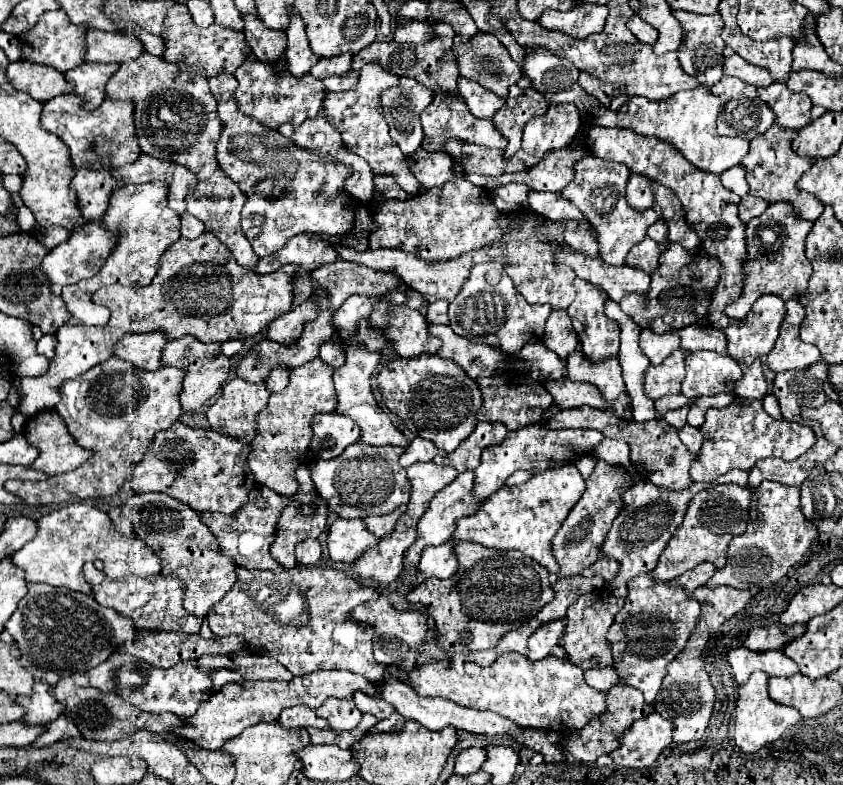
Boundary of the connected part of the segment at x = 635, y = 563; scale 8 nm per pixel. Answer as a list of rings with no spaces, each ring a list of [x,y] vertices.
[[[730,470],[730,474],[724,474],[722,478],[716,478],[716,482],[694,482],[690,484],[690,488],[674,492],[674,490],[664,490],[658,488],[650,482],[636,482],[630,490],[626,490],[624,494],[624,506],[618,514],[618,518],[614,520],[610,532],[606,534],[600,552],[608,558],[614,558],[620,562],[622,570],[624,570],[624,582],[622,582],[622,598],[624,594],[628,594],[628,582],[634,574],[646,574],[652,572],[660,552],[664,550],[664,546],[668,544],[670,536],[674,534],[674,530],[682,524],[682,518],[686,514],[686,506],[692,500],[694,494],[702,492],[702,490],[710,490],[716,484],[728,484],[734,482],[738,486],[746,486],[748,484],[748,472],[746,470]]]

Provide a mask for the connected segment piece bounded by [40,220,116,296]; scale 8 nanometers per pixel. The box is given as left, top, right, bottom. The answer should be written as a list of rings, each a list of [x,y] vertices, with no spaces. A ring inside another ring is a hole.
[[[98,220],[98,222],[92,222],[92,224],[86,224],[86,226],[78,228],[66,242],[62,242],[54,250],[50,250],[44,256],[44,260],[40,262],[40,268],[48,276],[52,294],[60,296],[62,286],[76,284],[76,282],[84,280],[84,278],[92,278],[100,270],[104,258],[108,256],[108,252],[112,250],[114,244],[116,244],[116,236],[102,226],[102,220]]]

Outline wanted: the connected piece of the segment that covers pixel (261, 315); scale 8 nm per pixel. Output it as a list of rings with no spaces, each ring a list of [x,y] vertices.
[[[204,232],[194,240],[180,238],[170,250],[166,250],[158,274],[146,288],[110,284],[93,294],[94,304],[106,306],[112,314],[106,326],[64,324],[58,328],[58,346],[50,370],[44,376],[20,379],[20,404],[16,412],[30,418],[38,412],[52,410],[60,402],[58,388],[66,378],[76,378],[92,366],[108,360],[114,342],[132,332],[158,330],[166,334],[166,340],[178,340],[190,334],[204,344],[222,344],[232,338],[256,336],[262,328],[274,322],[274,318],[290,310],[290,282],[298,270],[298,266],[282,266],[282,270],[270,274],[256,274],[252,268],[238,266],[230,250],[226,250],[214,234]]]

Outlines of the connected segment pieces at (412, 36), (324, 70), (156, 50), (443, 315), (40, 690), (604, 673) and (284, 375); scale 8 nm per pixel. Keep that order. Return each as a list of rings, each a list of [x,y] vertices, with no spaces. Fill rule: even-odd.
[[[398,18],[394,40],[396,42],[428,42],[434,38],[430,24],[434,24],[434,22],[426,20],[420,24],[420,22],[412,22],[406,18]]]
[[[340,54],[330,58],[320,58],[320,62],[310,70],[314,78],[328,78],[328,76],[344,76],[344,72],[350,70],[352,54]]]
[[[130,30],[134,36],[138,36],[140,38],[140,42],[144,44],[144,48],[150,52],[150,54],[154,54],[154,56],[162,56],[162,52],[164,52],[164,42],[162,42],[162,38],[160,36],[154,36],[154,34],[150,34],[150,32],[146,32],[146,30]]]
[[[438,300],[438,302],[428,304],[426,320],[430,324],[448,324],[448,302],[446,300]]]
[[[42,682],[36,684],[32,696],[18,696],[16,702],[26,710],[22,722],[26,722],[28,726],[46,726],[54,722],[64,710],[64,706],[58,706],[58,702],[52,698],[50,686]]]
[[[594,668],[594,670],[586,670],[584,672],[584,678],[586,678],[586,684],[596,688],[596,690],[608,690],[610,686],[616,686],[618,684],[618,674],[614,674],[614,668]]]
[[[280,366],[280,368],[274,368],[274,370],[270,372],[270,378],[268,378],[268,382],[266,382],[266,388],[268,388],[270,392],[280,392],[280,390],[286,388],[286,384],[288,384],[288,368]]]

